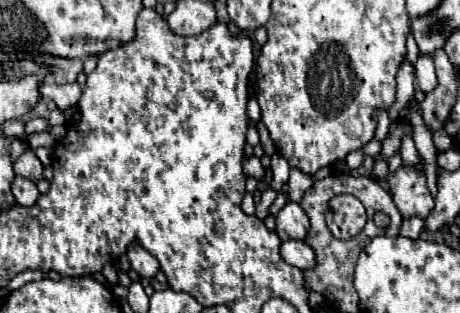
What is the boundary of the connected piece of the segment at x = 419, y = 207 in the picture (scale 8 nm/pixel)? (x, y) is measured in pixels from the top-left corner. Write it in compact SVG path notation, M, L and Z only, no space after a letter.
M424 159L418 165L400 165L388 175L392 199L402 217L428 217L434 209L434 197L426 185Z

